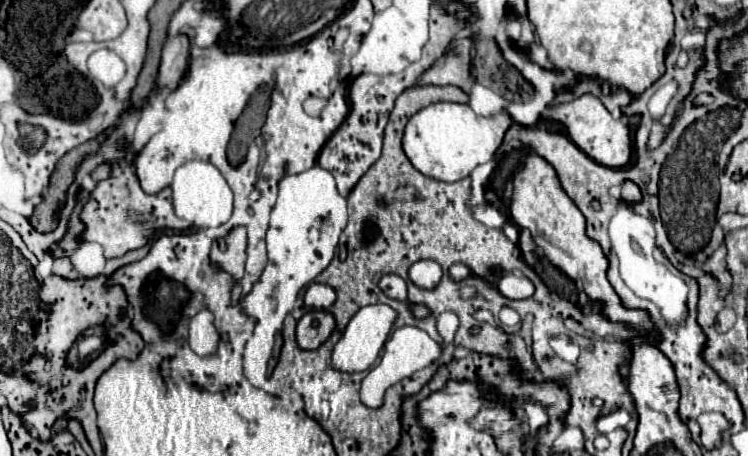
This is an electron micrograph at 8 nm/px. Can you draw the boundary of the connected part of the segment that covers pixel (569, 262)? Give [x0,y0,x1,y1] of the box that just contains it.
[511,150,651,326]

